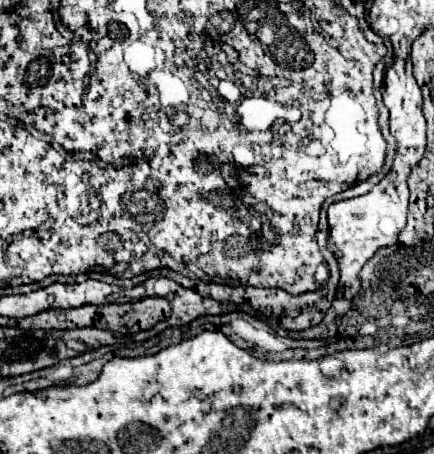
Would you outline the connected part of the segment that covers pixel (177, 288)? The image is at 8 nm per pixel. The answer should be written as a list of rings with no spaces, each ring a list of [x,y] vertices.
[[[172,283],[166,299],[172,303],[172,315],[168,325],[188,325],[202,315],[220,315],[220,303],[214,299],[204,299],[192,289],[186,289],[178,283]]]

